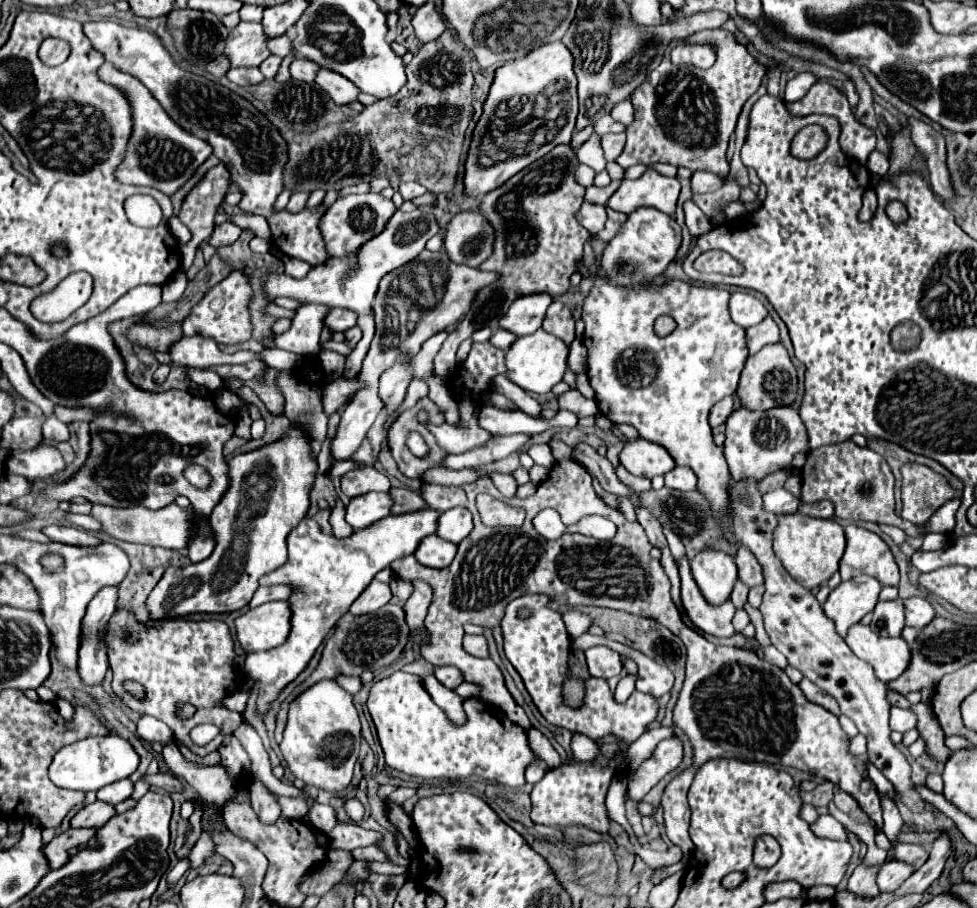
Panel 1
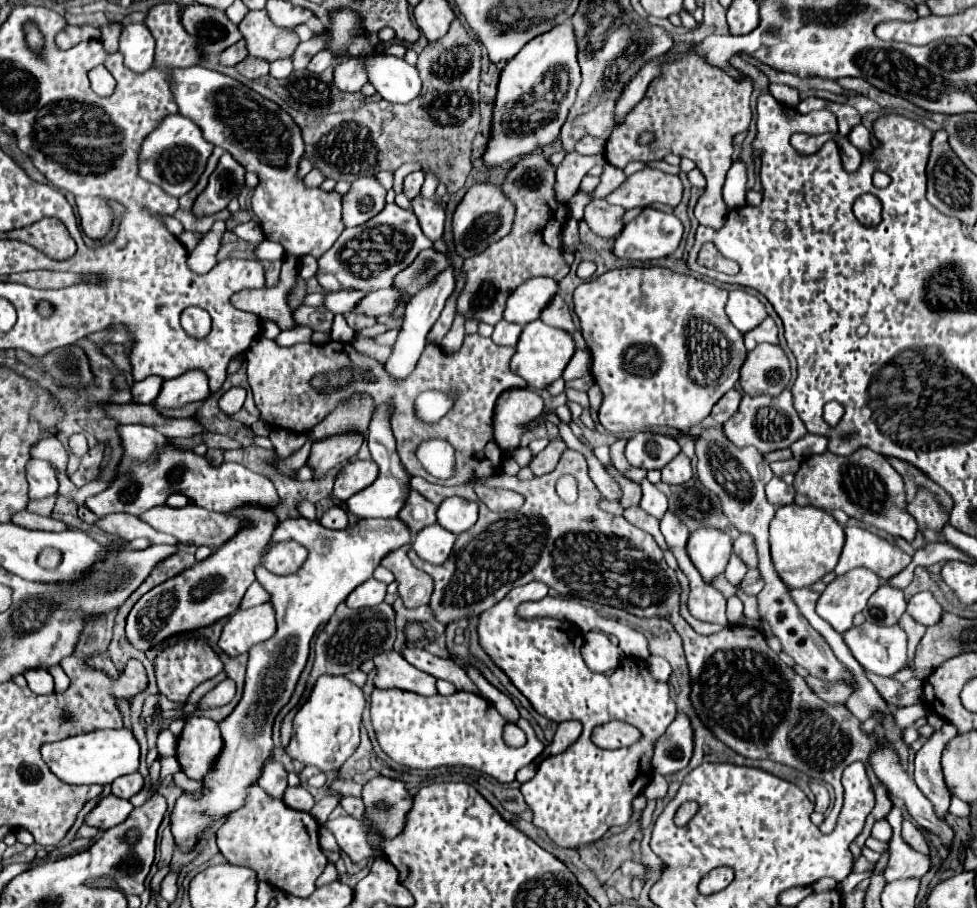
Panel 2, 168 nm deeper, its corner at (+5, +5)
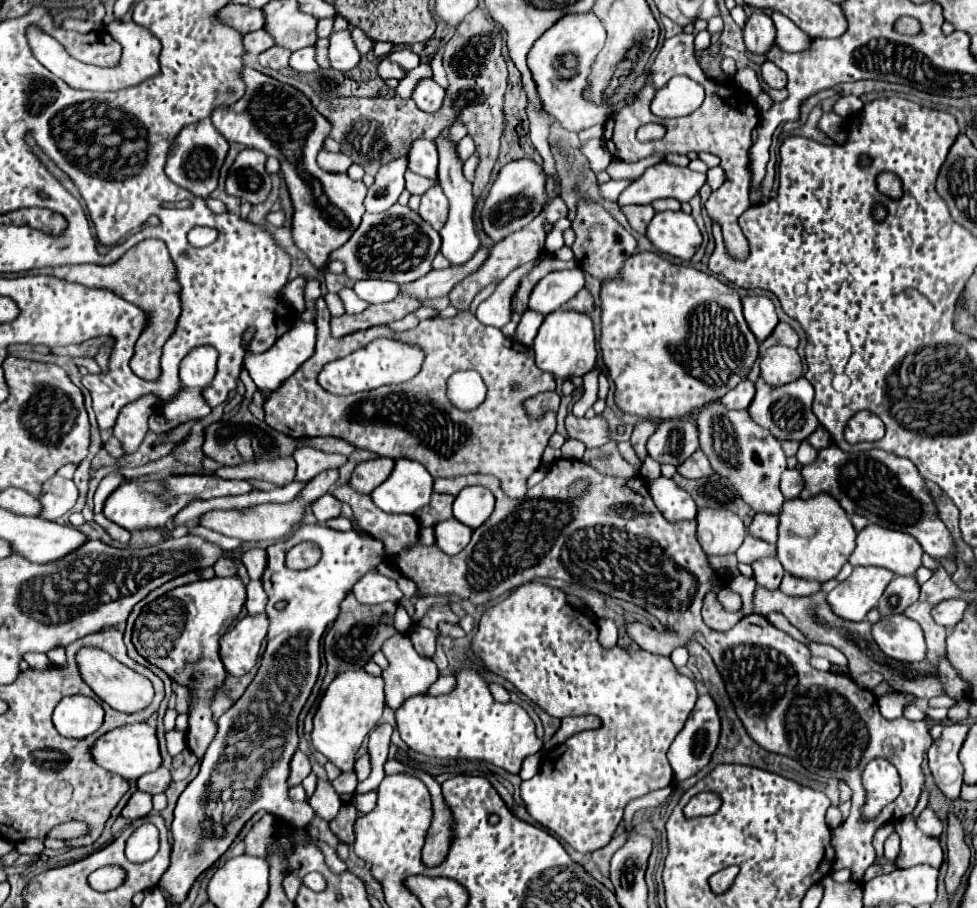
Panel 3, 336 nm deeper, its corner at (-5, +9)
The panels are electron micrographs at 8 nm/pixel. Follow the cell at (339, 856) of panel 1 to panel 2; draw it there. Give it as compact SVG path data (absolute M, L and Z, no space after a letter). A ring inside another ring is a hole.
M320 827L320 847L322 847L324 851L340 851L334 835L332 835L330 831L326 831L324 827Z

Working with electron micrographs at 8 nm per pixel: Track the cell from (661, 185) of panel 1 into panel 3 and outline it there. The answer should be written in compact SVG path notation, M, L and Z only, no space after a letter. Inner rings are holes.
M658 163L648 167L628 189L622 191L620 205L648 205L654 199L672 197L680 203L690 201L706 183L704 173L690 171L688 167Z

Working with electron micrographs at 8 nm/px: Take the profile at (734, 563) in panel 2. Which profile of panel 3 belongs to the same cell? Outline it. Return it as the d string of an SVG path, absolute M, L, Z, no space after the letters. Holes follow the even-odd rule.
M746 535L744 543L736 551L736 557L742 563L752 563L752 561L756 561L760 557L768 557L768 555L776 555L776 545L764 543L762 539L756 539L754 535Z

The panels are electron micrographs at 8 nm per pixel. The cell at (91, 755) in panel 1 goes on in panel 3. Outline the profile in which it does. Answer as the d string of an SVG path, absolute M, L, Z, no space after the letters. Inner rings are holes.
M134 723L134 725L122 725L118 729L112 729L96 741L96 745L92 747L92 757L106 771L118 773L128 781L136 781L140 775L150 773L162 765L156 727L150 727L148 723Z

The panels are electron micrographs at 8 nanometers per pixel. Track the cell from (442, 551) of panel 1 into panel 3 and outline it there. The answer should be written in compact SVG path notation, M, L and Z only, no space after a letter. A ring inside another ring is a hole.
M454 517L438 523L434 529L436 529L436 545L446 555L460 553L470 543L470 537L472 537L472 529Z

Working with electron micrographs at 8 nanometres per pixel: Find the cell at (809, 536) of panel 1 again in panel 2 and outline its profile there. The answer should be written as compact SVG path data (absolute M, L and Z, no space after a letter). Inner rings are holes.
M784 505L776 509L770 523L770 549L772 561L788 587L802 589L820 581L826 573L834 571L844 545L844 527L824 509Z

